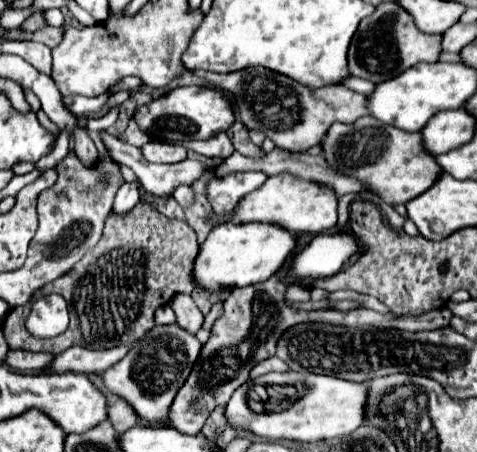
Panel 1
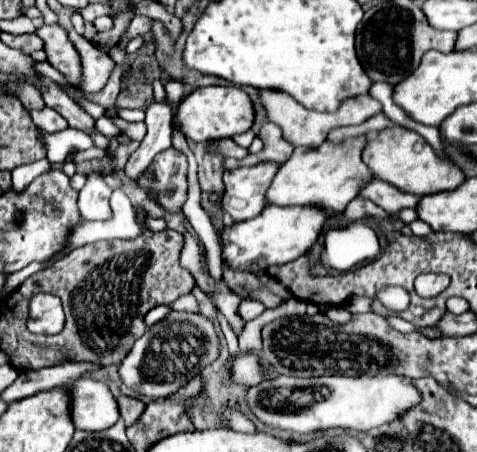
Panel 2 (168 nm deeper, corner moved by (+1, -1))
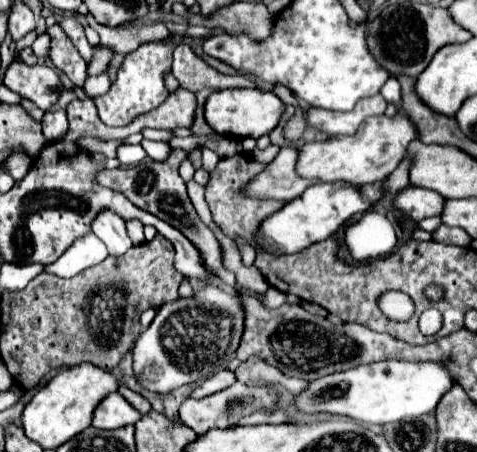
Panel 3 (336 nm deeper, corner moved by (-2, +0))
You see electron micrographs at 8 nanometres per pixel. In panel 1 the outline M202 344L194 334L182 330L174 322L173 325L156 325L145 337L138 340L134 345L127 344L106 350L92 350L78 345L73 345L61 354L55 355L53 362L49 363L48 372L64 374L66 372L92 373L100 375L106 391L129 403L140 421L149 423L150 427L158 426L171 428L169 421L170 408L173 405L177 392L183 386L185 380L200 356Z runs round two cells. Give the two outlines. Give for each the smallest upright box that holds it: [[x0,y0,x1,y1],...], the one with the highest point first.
[[100,322,202,428],[48,344,132,375]]

